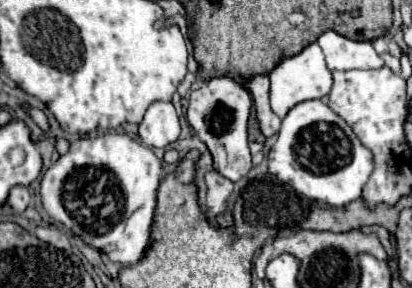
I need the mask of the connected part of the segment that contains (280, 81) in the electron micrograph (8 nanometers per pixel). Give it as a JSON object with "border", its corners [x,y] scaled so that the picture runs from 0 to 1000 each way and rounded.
{"border":[[[752,149],[733,184],[684,205],[650,253],[650,267],[655,267],[655,372],[680,413],[689,413],[694,392],[733,351],[791,337],[801,323],[801,302],[806,302],[806,253],[786,212],[786,184],[772,163],[772,149]]]}

